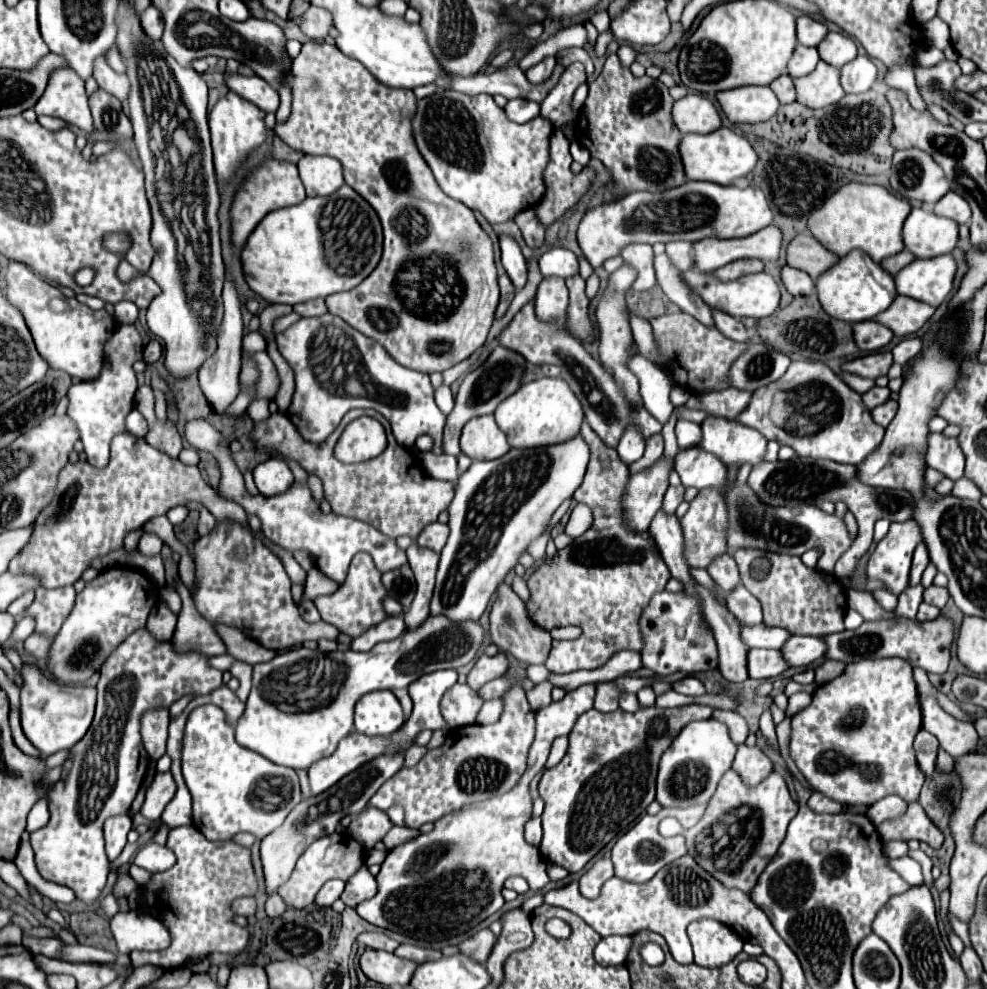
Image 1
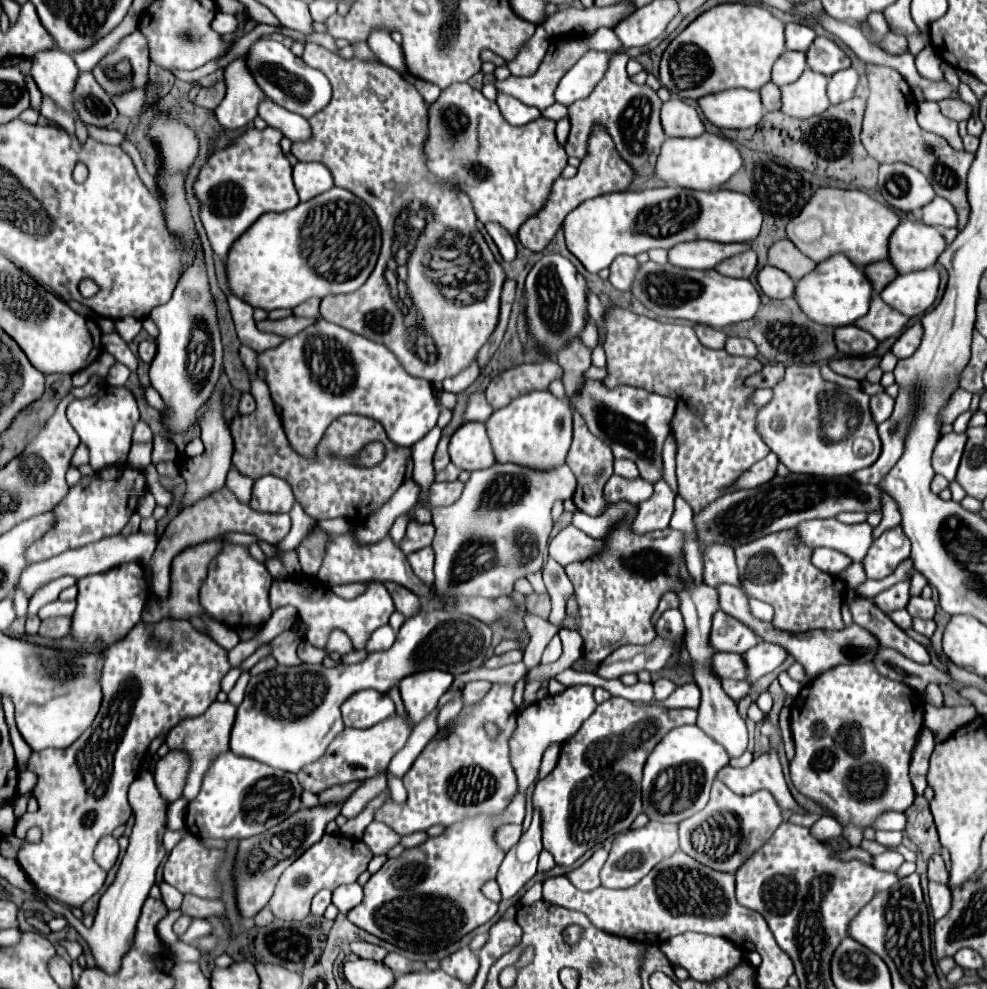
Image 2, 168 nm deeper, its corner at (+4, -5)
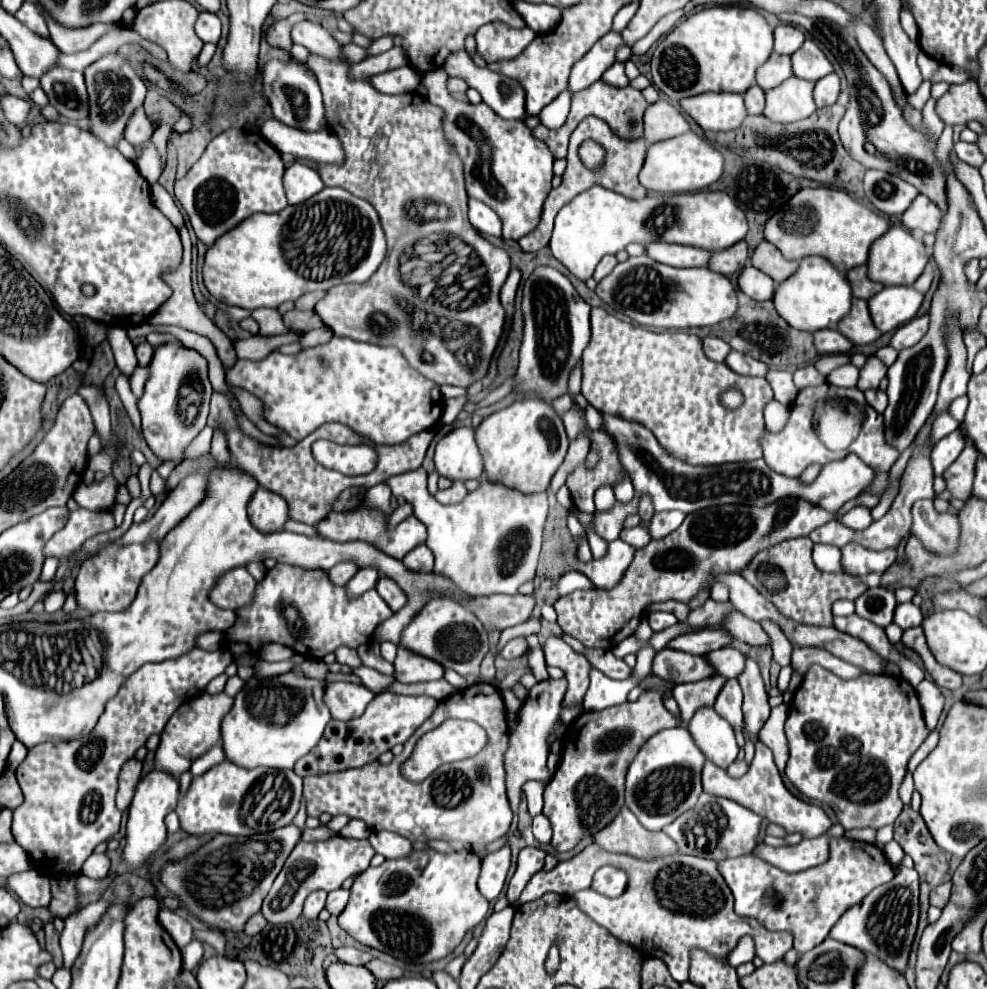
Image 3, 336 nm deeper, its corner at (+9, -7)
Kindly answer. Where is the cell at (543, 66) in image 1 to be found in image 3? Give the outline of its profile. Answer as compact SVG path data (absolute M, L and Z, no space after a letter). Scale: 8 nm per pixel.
M491 22L477 30L477 50L485 62L501 62L517 58L533 40L535 32L531 28L513 30L503 22Z

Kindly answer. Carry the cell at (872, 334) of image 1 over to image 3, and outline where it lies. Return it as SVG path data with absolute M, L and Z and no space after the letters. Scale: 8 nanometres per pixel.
M819 330L813 334L819 354L847 354L855 344L837 330Z

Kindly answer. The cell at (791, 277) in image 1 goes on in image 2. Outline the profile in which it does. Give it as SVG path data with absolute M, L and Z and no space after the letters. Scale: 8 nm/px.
M764 266L758 272L756 280L768 298L792 298L794 296L794 280L786 272L774 266Z

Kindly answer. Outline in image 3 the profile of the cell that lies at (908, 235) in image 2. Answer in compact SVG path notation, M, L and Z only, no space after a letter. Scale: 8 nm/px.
M891 226L887 230L887 234L883 234L877 242L873 242L871 246L871 252L869 252L869 278L873 278L875 282L883 282L885 286L897 286L897 284L913 284L925 264L929 260L929 254L925 250L925 244L923 240L915 238L905 226Z

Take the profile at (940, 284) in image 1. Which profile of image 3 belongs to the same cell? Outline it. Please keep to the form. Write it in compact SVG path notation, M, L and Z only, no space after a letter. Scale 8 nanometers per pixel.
M885 286L869 300L869 312L875 326L889 332L913 320L921 308L923 296L925 294L913 286Z

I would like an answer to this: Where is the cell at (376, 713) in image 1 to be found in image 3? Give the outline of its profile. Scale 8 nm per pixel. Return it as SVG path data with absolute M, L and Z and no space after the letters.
M331 682L325 694L325 702L329 702L331 716L335 720L353 720L359 718L375 694L363 684L349 682Z

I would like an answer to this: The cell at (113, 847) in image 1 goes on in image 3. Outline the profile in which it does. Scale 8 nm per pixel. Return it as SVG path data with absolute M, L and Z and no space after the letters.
M91 854L83 864L83 874L89 878L105 878L109 872L109 858L107 854Z

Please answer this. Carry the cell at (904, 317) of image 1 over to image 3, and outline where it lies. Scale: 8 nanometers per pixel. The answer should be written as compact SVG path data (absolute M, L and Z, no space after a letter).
M857 298L853 300L853 310L849 312L849 318L841 320L837 324L837 330L841 330L841 334L845 334L855 344L869 344L881 336L881 330L873 324L867 302Z

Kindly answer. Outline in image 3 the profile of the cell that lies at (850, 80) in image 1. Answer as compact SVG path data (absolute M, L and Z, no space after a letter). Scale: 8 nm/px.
M833 72L833 74L827 74L825 78L821 78L817 84L815 84L815 104L819 108L825 108L825 106L831 106L837 102L837 96L839 96L839 90L841 90L841 80L839 76Z

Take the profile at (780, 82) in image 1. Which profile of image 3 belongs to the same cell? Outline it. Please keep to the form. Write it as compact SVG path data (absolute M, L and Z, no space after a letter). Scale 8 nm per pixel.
M751 86L745 92L745 106L749 114L763 114L765 110L765 92L759 86Z

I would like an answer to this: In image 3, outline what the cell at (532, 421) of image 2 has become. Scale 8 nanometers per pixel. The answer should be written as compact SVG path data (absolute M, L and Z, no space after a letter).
M541 398L515 400L507 408L493 412L477 426L475 438L485 462L483 476L491 482L505 482L507 486L529 494L549 488L551 478L569 450L569 438L561 416Z

